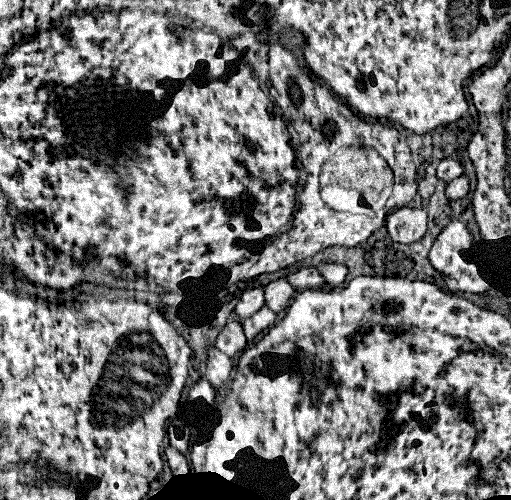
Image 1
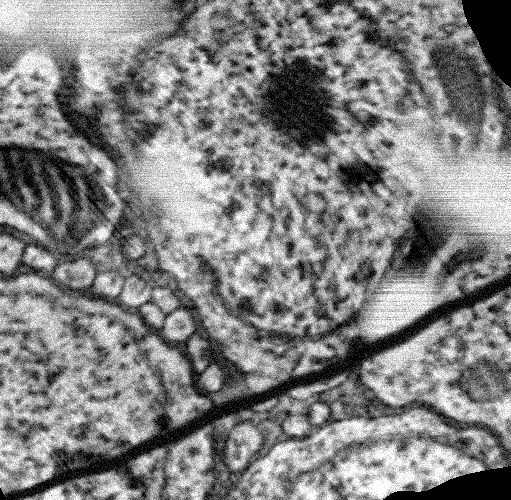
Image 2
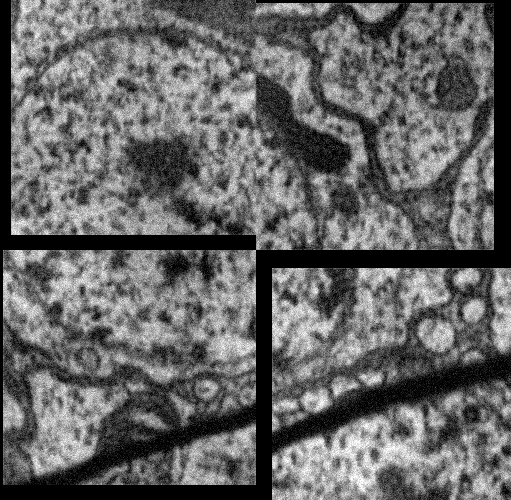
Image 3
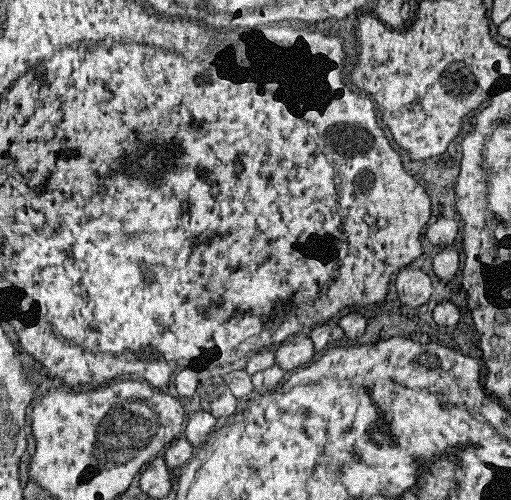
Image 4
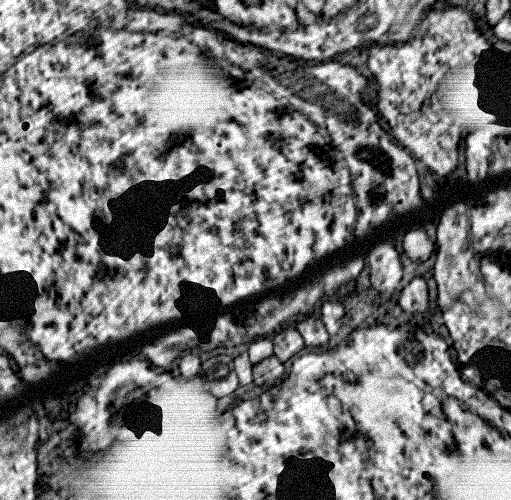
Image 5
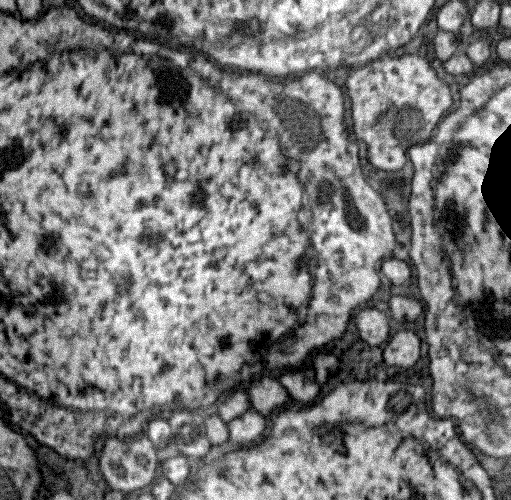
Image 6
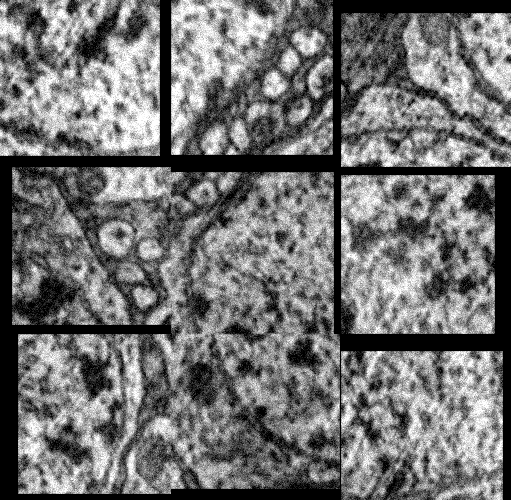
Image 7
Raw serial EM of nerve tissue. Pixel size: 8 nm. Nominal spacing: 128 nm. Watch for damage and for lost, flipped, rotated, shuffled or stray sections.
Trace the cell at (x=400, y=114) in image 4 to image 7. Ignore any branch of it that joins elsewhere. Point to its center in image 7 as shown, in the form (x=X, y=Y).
(x=160, y=487)

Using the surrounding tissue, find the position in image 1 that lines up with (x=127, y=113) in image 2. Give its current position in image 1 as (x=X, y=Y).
(x=69, y=273)

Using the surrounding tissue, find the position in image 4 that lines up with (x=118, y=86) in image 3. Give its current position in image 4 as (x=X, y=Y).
(x=101, y=100)

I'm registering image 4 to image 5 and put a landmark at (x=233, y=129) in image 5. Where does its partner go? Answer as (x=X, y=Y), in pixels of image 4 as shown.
(x=230, y=128)

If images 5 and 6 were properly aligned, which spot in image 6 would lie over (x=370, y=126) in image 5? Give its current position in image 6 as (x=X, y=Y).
(x=327, y=139)

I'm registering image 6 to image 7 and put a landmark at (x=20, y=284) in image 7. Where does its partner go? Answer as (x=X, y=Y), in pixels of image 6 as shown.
(x=503, y=332)

